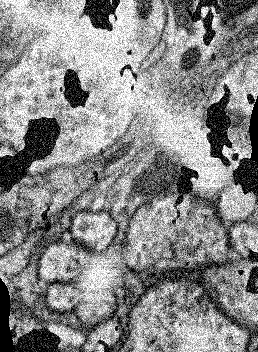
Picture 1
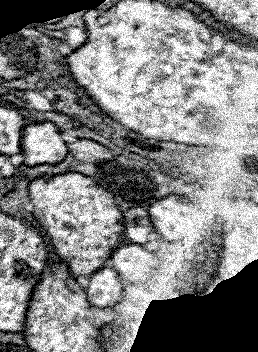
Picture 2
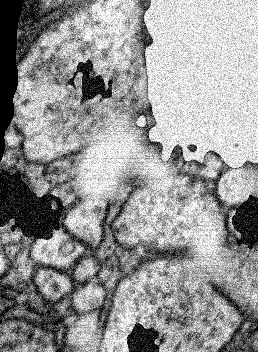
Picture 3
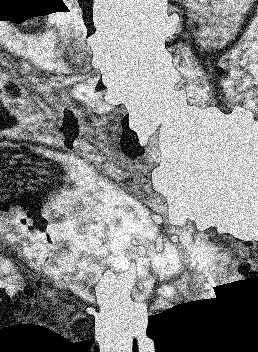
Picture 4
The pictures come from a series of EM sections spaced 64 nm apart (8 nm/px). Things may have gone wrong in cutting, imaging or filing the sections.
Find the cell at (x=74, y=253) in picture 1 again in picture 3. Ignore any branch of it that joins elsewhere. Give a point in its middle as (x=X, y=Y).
(x=52, y=248)

